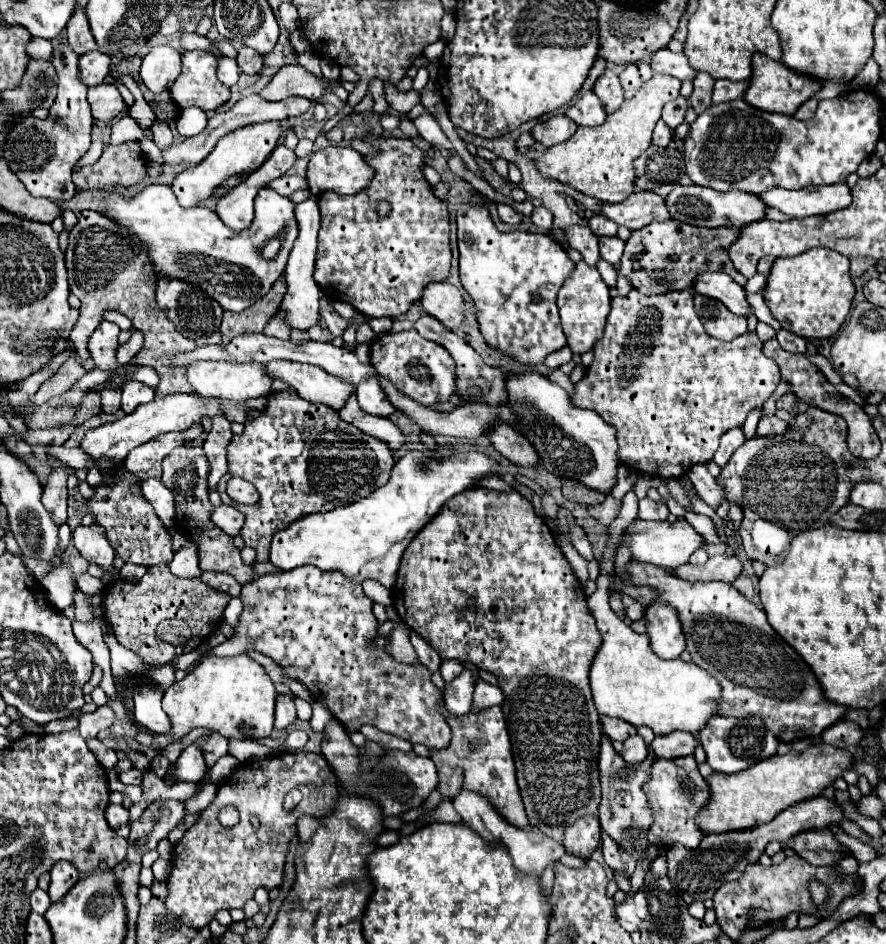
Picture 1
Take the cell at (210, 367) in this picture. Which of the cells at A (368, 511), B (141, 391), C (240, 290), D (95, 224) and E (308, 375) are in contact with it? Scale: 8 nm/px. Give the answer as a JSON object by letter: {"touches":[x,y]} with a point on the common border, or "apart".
{"A":"apart","B":"apart","C":"apart","D":{"touches":[187,381]},"E":{"touches":[265,373]}}

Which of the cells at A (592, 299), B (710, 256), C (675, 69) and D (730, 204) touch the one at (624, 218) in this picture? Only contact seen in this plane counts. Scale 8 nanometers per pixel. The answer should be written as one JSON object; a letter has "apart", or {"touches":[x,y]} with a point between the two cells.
{"A":"apart","B":{"touches":[650,222]},"C":"apart","D":{"touches":[666,208]}}

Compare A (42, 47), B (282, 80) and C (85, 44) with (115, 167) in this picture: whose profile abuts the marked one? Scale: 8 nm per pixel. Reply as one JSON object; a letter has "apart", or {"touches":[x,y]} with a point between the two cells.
{"A":"apart","B":"apart","C":"apart"}

